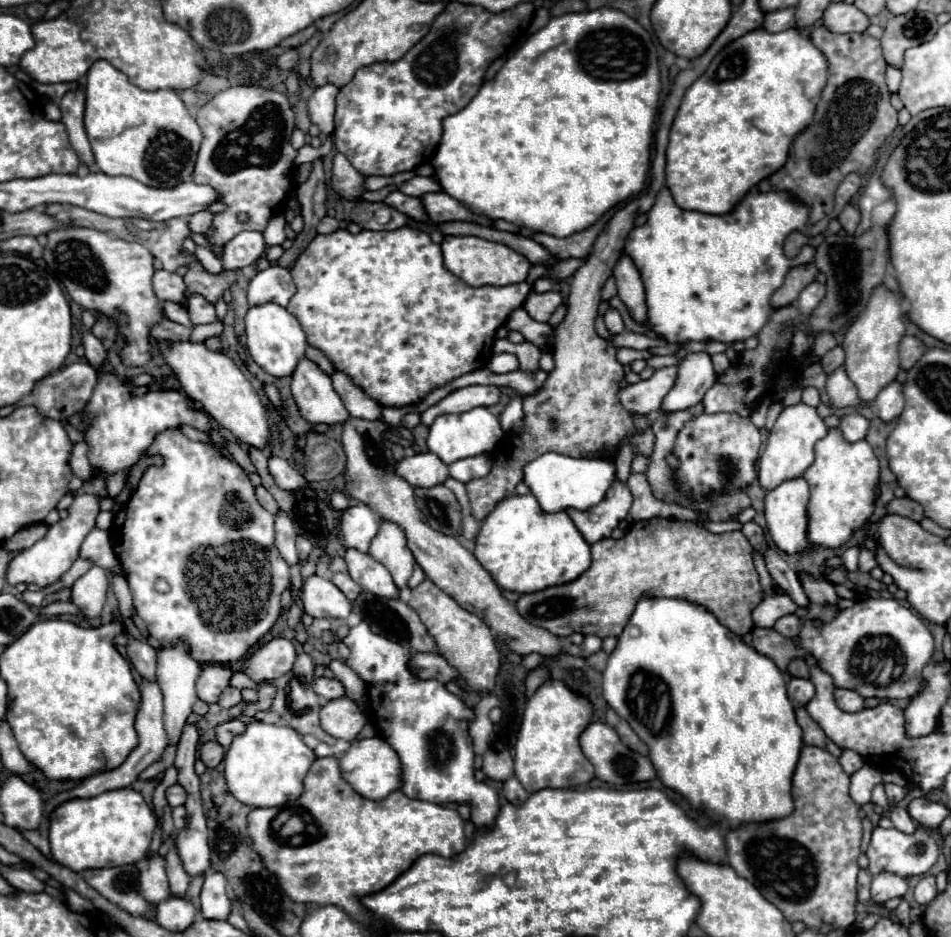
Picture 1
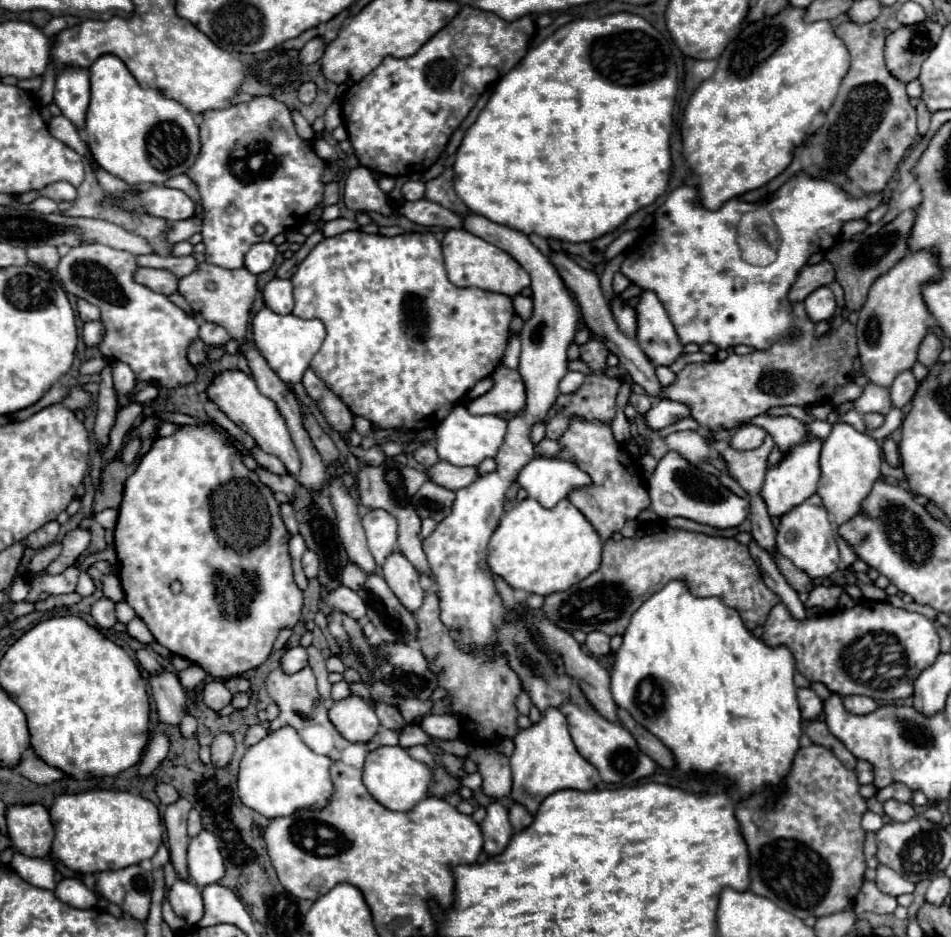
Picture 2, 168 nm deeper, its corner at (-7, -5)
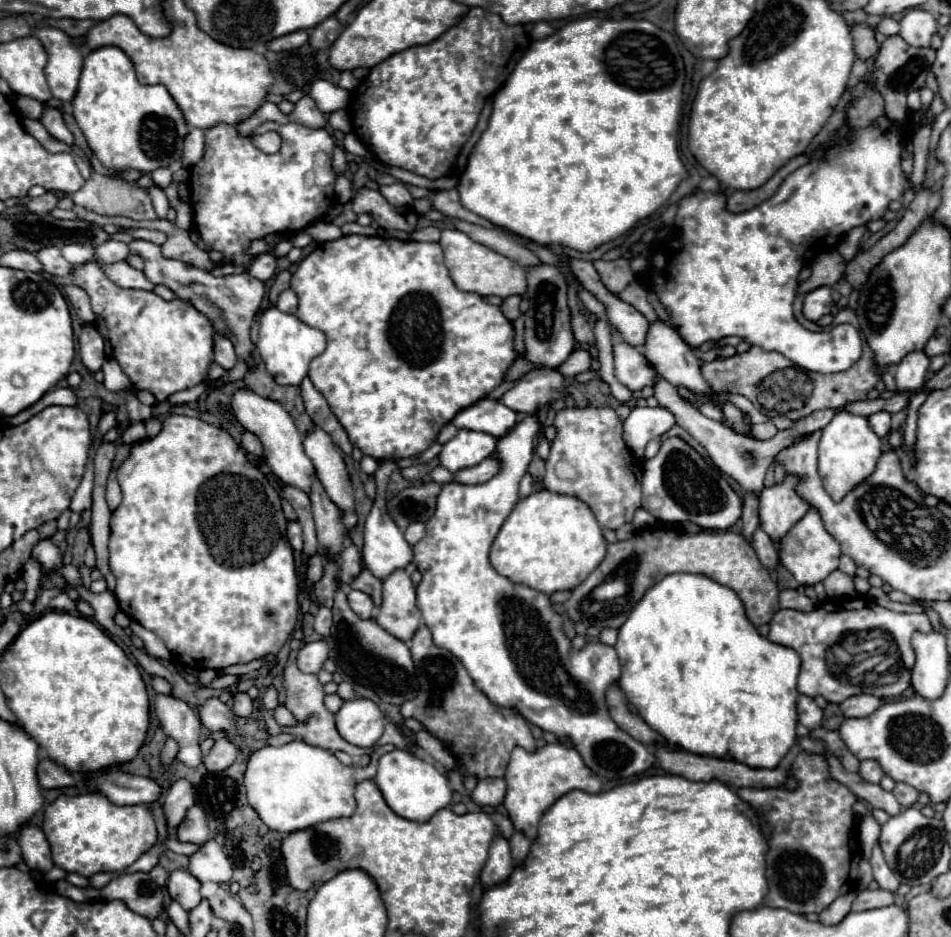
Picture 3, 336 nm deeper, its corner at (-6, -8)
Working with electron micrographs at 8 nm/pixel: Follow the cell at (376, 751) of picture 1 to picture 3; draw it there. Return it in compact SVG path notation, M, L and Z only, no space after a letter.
M394 749L380 757L374 783L378 785L386 803L396 815L418 823L426 823L436 811L448 807L452 801L452 789L446 775L442 775L434 765L416 759L412 753L402 749Z

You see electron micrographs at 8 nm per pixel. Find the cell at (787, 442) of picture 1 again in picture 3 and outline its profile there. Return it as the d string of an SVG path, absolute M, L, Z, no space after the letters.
M788 475L782 485L774 485L760 493L760 527L772 541L780 541L810 509L796 493L798 479Z

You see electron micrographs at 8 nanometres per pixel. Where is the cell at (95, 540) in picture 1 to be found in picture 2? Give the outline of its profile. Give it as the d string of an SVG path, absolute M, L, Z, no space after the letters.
M73 564L59 576L41 576L41 578L33 580L31 582L31 592L27 596L27 602L35 602L39 598L39 592L47 592L47 594L69 594L69 592L75 592L75 584L77 584L79 572L81 572L81 566Z

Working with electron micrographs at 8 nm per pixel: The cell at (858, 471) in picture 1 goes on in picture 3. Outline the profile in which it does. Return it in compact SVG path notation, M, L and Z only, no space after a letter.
M846 409L836 411L832 421L822 429L822 437L818 443L818 473L822 477L824 489L832 495L834 501L840 501L848 491L852 491L874 471L880 455L882 441L870 429L868 419L862 415L852 415Z

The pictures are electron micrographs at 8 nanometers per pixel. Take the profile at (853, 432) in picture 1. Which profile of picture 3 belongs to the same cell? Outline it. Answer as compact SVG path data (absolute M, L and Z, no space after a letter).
M880 411L880 413L876 413L876 415L870 415L868 421L870 421L872 431L874 431L878 437L886 437L886 435L890 433L890 425L892 425L892 421L890 421L890 413Z

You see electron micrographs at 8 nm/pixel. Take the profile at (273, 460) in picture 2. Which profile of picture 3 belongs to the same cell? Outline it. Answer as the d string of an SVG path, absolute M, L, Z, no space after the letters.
M244 431L240 443L242 443L242 447L244 447L250 455L254 455L256 459L262 459L262 457L264 457L264 453L262 453L262 443L260 443L260 439L258 439L254 433Z

